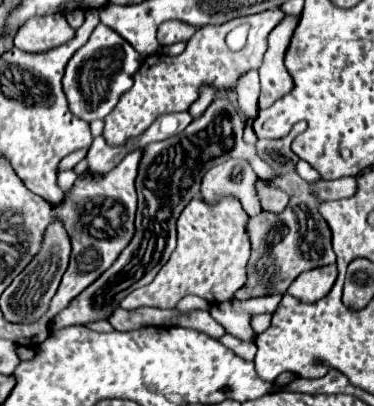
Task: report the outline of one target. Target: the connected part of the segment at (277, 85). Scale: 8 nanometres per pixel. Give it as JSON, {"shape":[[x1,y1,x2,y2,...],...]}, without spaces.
{"shape":[[286,16,276,30,272,30,268,38,268,52,264,54,264,62,258,70,260,74,260,92,258,106,260,109,270,107,276,100,289,93,293,87,293,79,284,65,284,56,290,36,298,26,298,16]]}

